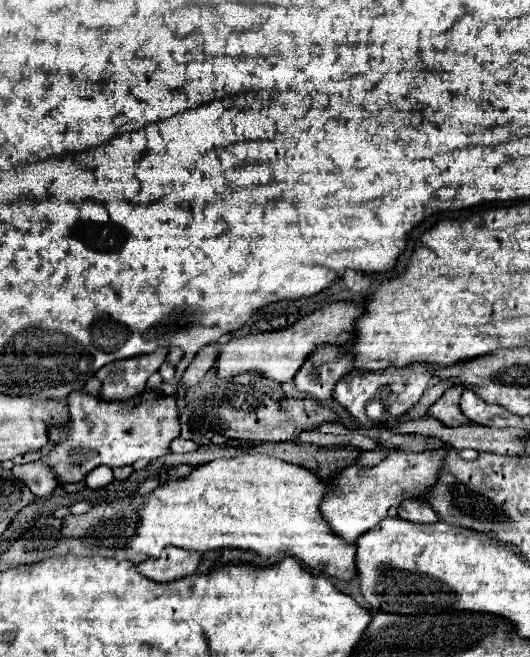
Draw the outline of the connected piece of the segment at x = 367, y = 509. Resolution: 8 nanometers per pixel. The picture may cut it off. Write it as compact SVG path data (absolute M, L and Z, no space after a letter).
M425 450L419 454L411 452L391 452L377 466L359 466L353 464L345 468L335 482L329 486L321 512L333 532L347 540L355 542L363 532L375 528L385 518L397 518L397 508L403 500L423 500L427 492L437 484L441 466L445 462L445 450Z

